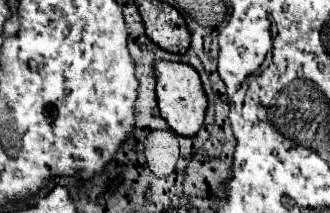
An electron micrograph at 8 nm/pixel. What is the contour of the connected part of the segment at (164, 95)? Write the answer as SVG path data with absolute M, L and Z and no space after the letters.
M155 60L153 68L157 76L157 102L159 102L161 116L167 120L173 132L181 136L197 134L207 110L207 98L201 88L197 70L185 62L169 62L169 60Z

